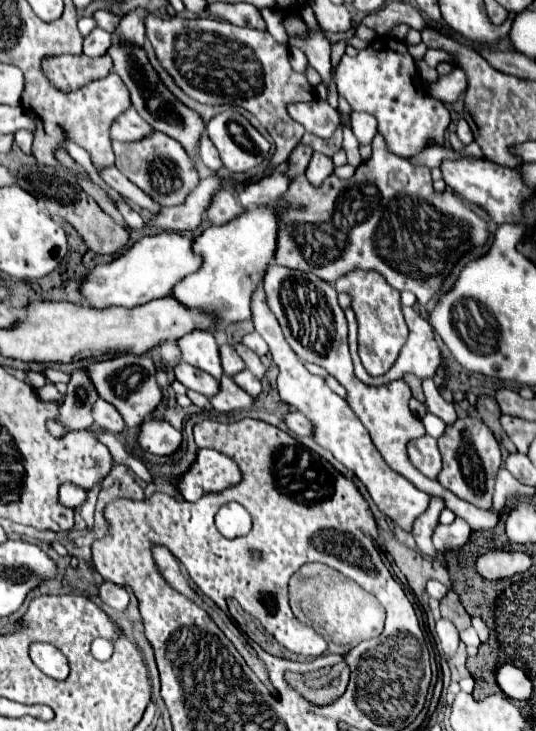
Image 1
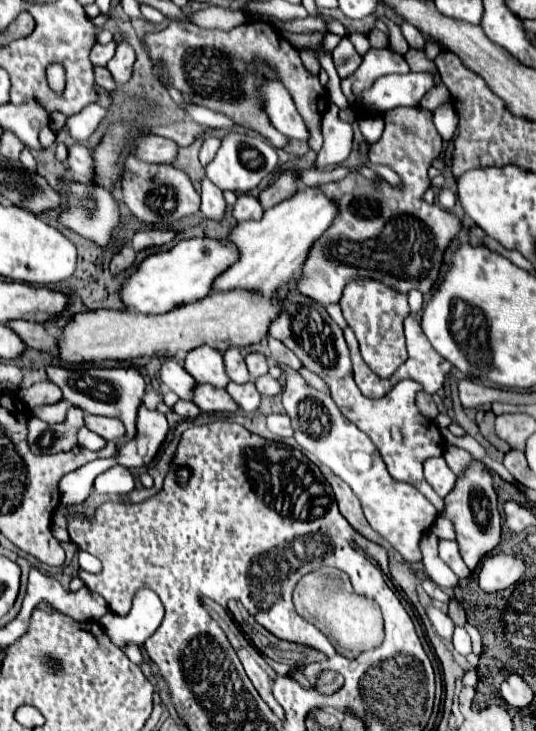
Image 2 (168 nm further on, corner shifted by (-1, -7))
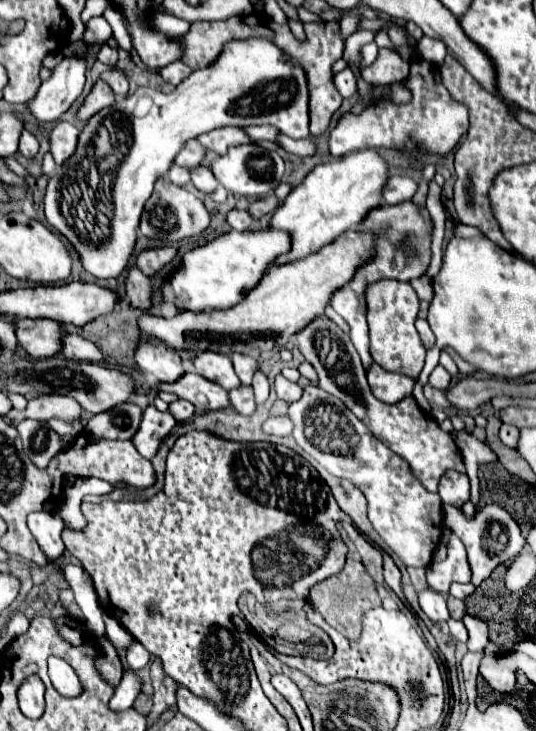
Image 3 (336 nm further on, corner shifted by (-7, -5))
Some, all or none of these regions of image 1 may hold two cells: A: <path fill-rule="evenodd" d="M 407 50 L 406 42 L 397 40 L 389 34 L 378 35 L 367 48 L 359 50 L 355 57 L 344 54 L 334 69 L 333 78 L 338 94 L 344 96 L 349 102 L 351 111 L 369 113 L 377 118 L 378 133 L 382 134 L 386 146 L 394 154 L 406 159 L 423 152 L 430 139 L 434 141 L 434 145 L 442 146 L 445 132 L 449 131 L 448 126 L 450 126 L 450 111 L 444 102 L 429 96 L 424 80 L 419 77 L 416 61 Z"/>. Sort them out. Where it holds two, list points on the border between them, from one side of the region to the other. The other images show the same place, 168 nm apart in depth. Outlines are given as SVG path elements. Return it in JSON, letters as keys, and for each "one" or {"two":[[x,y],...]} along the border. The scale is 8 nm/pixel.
{"A":"one"}

